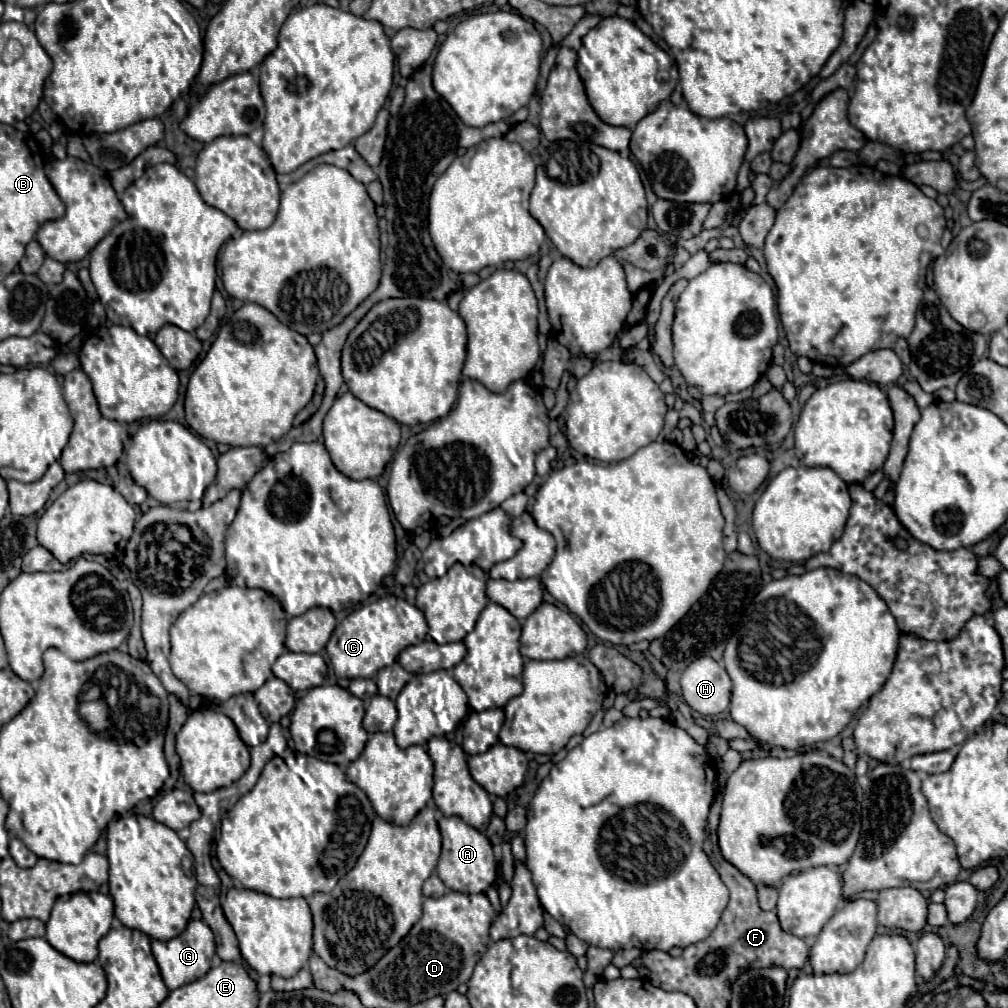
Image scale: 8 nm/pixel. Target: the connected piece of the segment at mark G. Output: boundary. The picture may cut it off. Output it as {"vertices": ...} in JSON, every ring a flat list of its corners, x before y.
{"vertices":[[190,921,182,935,168,939,168,941,156,941,154,939,152,941,152,953,154,953,154,959,160,967,160,973,164,977,166,987,172,991,172,989,178,989,180,985,186,985,186,983,192,983,196,979,204,977,204,973,212,965,216,945,214,945,212,931,208,929,208,925,204,921]]}

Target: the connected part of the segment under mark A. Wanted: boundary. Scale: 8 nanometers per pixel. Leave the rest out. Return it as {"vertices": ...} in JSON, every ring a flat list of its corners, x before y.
{"vertices":[[442,817,438,825,442,833,442,855,436,867,438,877,454,891,484,893,496,879,496,859,486,833,470,827,460,817]]}

